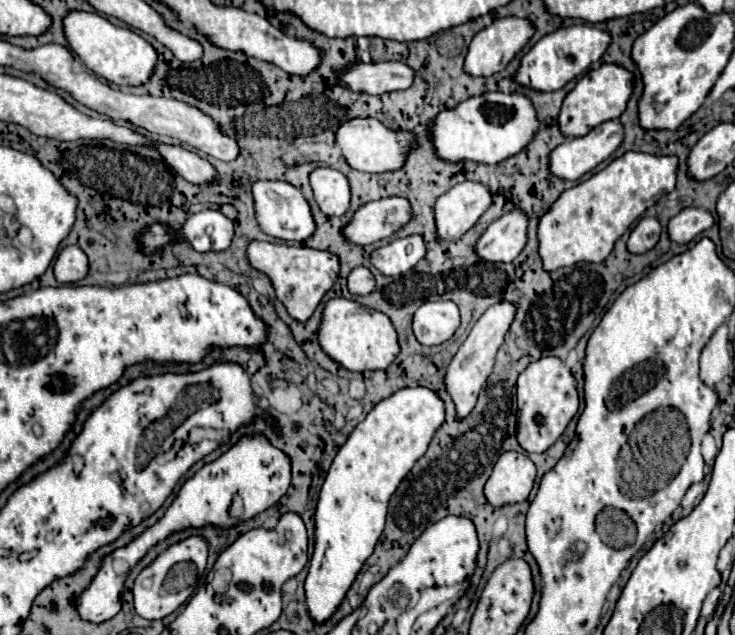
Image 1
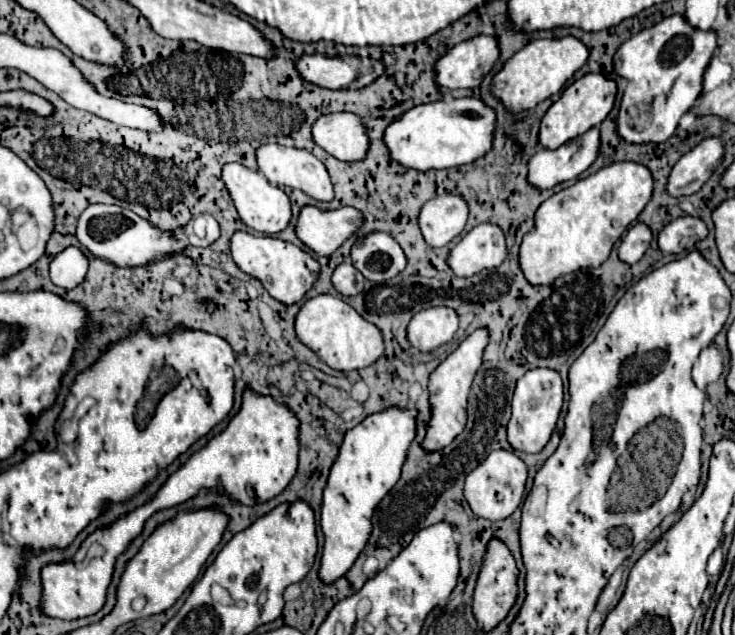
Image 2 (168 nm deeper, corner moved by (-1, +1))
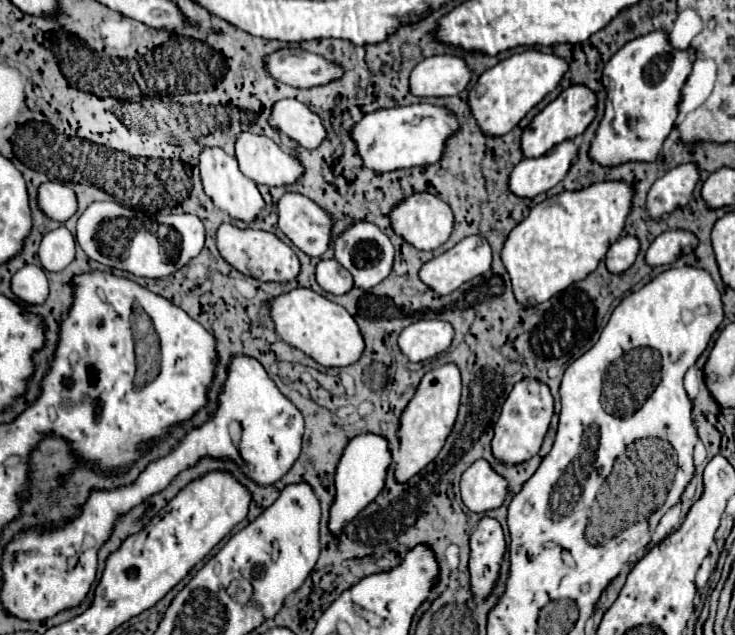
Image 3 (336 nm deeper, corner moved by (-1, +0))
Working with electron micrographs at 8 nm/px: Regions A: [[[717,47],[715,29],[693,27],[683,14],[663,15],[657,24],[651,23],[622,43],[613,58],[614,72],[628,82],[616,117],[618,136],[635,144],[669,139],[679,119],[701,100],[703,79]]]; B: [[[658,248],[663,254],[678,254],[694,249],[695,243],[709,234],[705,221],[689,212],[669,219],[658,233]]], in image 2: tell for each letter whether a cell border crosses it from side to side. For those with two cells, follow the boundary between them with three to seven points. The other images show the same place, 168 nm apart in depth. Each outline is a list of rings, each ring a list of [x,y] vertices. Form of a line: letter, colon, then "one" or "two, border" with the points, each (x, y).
A: one
B: one

